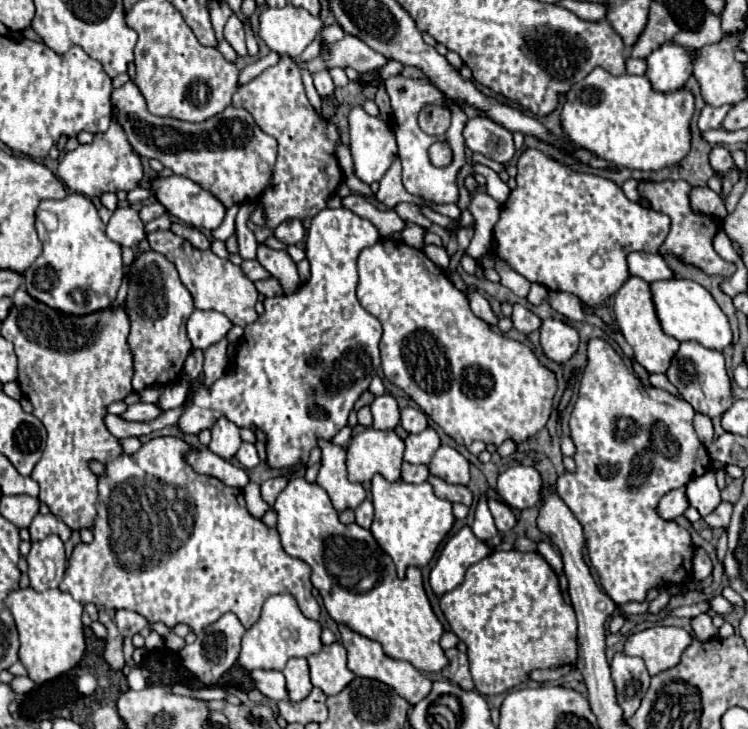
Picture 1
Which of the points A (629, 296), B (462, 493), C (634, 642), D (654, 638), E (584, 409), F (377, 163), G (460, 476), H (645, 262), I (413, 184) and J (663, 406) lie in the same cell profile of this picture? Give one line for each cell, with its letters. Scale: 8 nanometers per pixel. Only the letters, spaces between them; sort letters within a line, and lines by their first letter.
A
B
C D
E J
F
G
H
I

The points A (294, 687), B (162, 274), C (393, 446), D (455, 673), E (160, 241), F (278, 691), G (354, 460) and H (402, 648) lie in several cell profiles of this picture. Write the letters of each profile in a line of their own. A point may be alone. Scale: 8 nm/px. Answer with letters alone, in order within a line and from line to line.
A
B
C G
D
E
F
H

